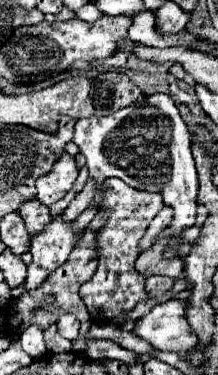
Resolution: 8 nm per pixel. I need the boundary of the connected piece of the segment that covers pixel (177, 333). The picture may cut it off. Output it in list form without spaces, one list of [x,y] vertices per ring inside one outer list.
[[[183,299],[155,305],[151,313],[137,321],[133,333],[149,341],[159,351],[187,353],[199,345],[199,339],[185,317],[185,309],[187,303]]]

